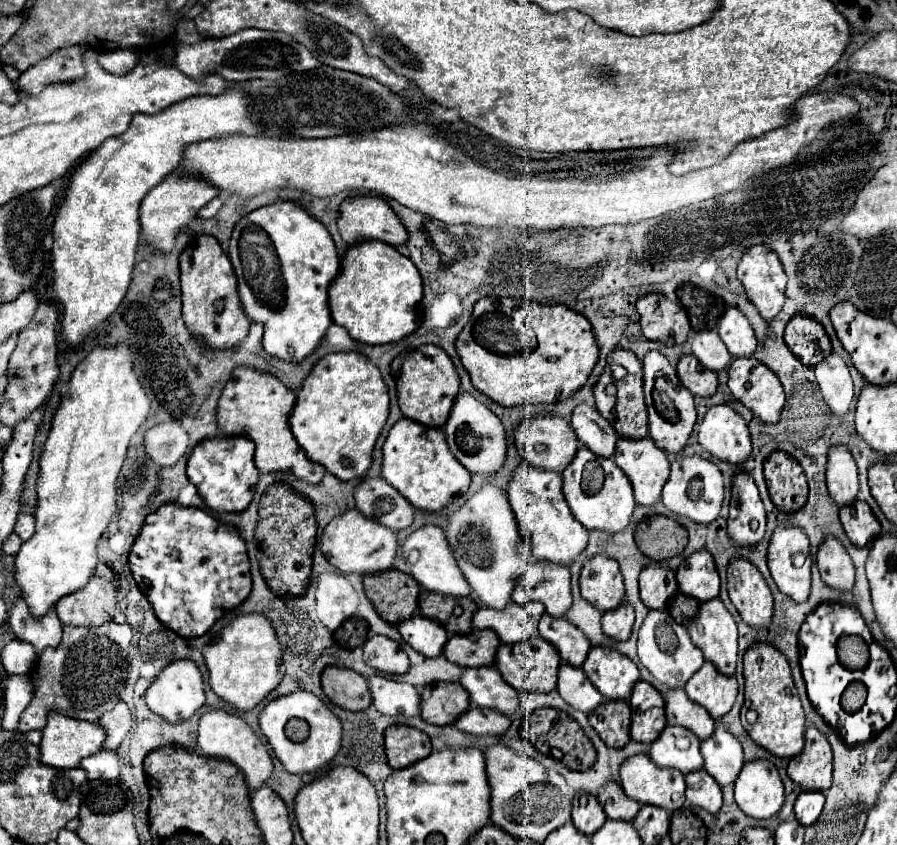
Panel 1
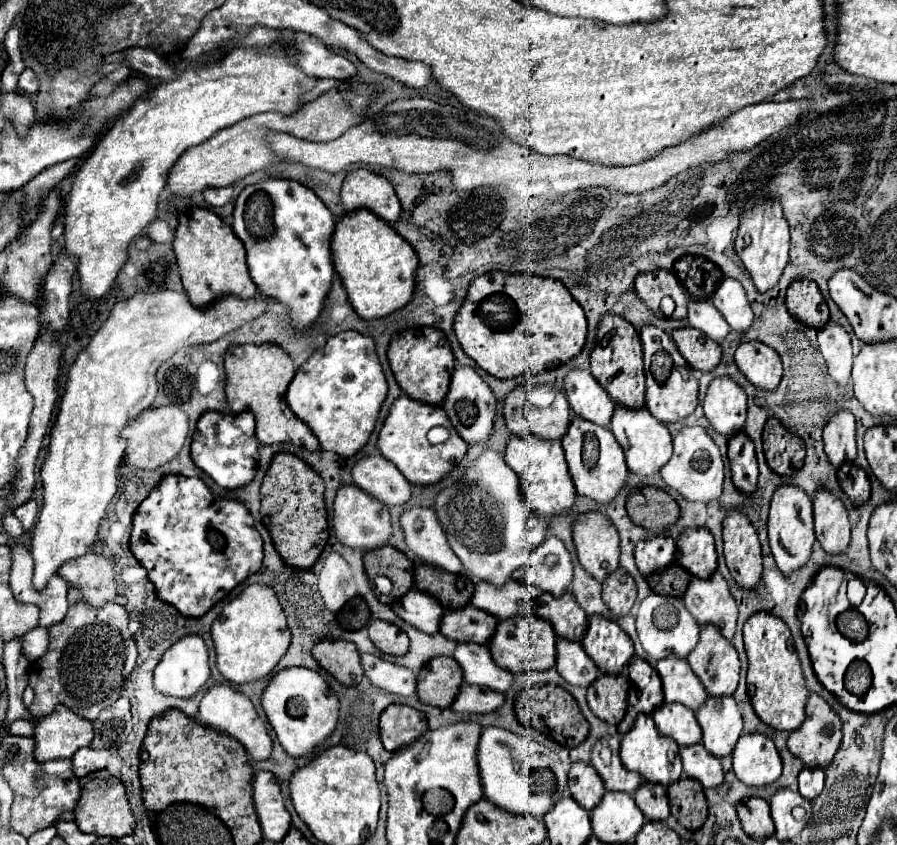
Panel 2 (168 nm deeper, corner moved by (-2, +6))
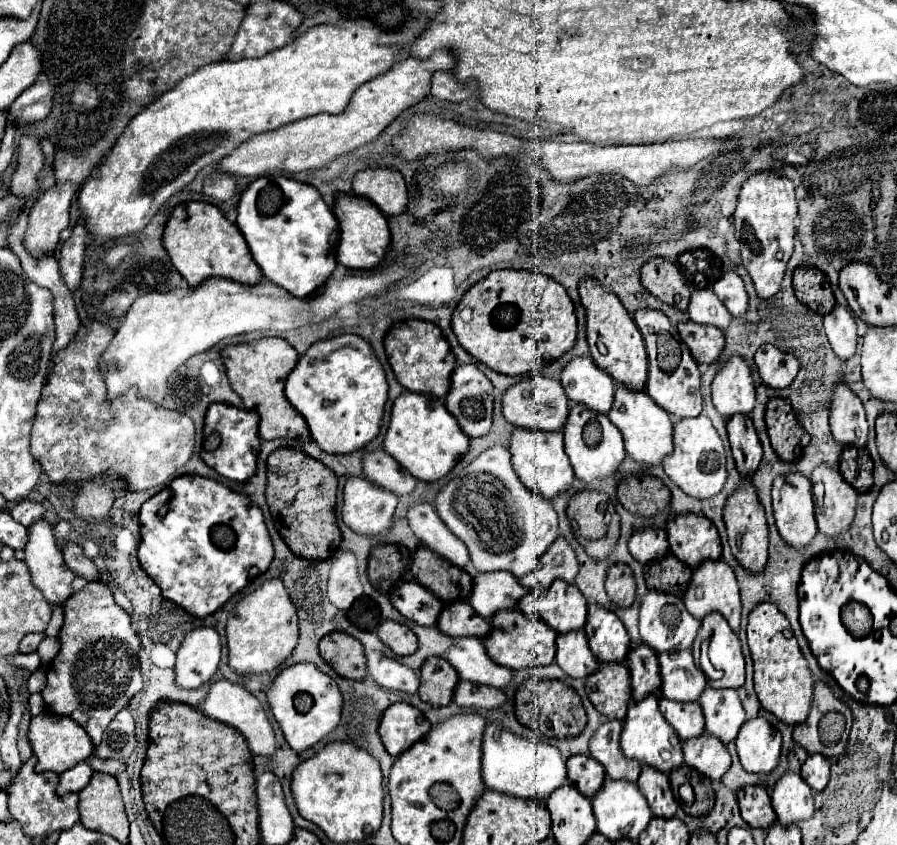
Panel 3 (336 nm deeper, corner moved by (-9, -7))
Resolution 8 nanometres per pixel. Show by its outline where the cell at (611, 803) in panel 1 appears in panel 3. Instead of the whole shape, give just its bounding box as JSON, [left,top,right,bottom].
[590,718,640,782]

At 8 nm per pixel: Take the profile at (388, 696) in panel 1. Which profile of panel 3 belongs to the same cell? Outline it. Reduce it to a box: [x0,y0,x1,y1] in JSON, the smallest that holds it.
[366,652,420,692]

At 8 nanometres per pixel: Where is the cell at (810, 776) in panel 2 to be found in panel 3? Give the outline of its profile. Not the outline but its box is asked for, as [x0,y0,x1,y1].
[800,754,830,792]

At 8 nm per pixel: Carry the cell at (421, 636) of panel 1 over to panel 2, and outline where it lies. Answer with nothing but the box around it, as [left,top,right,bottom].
[393,589,445,635]

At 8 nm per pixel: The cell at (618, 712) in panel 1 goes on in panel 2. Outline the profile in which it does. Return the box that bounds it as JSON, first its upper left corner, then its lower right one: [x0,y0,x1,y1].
[587,675,627,725]

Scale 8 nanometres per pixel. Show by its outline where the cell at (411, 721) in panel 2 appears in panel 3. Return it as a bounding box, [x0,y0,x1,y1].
[378,702,432,756]

